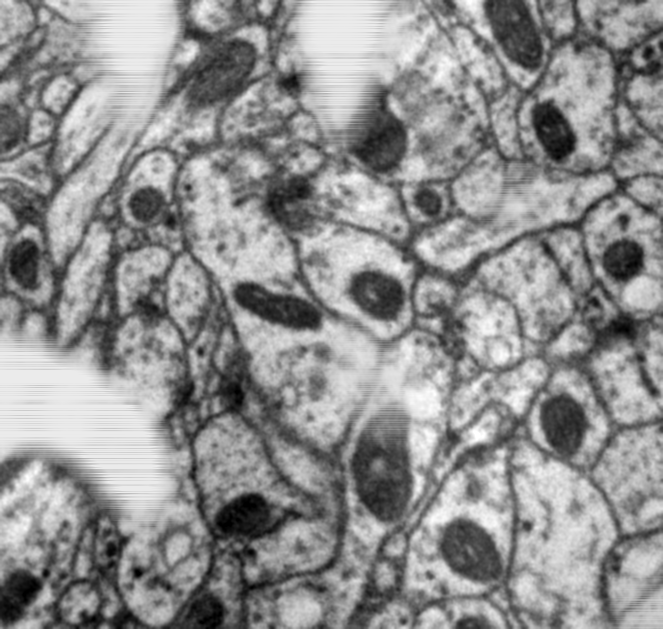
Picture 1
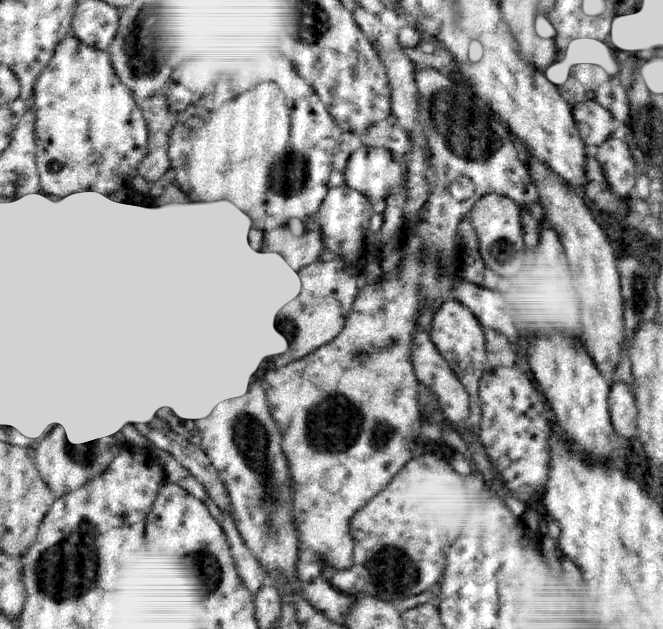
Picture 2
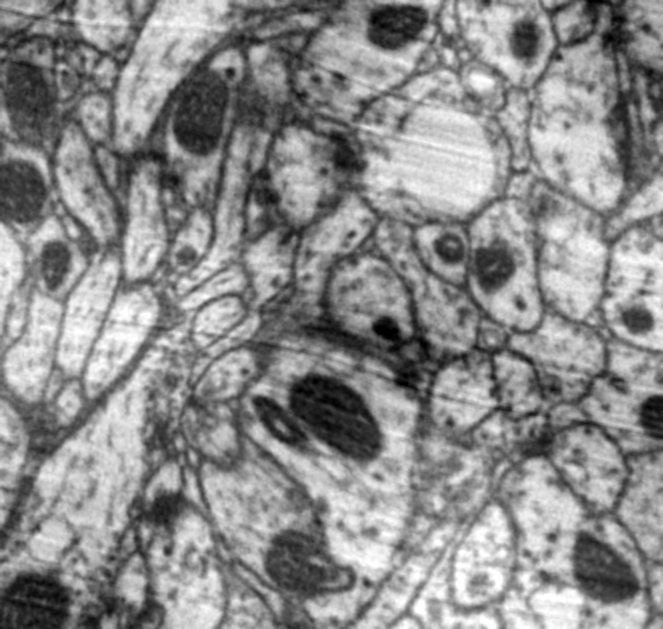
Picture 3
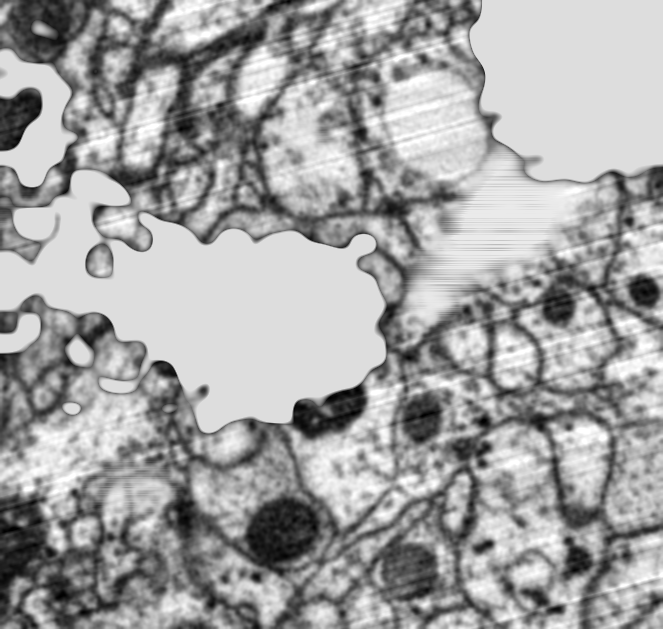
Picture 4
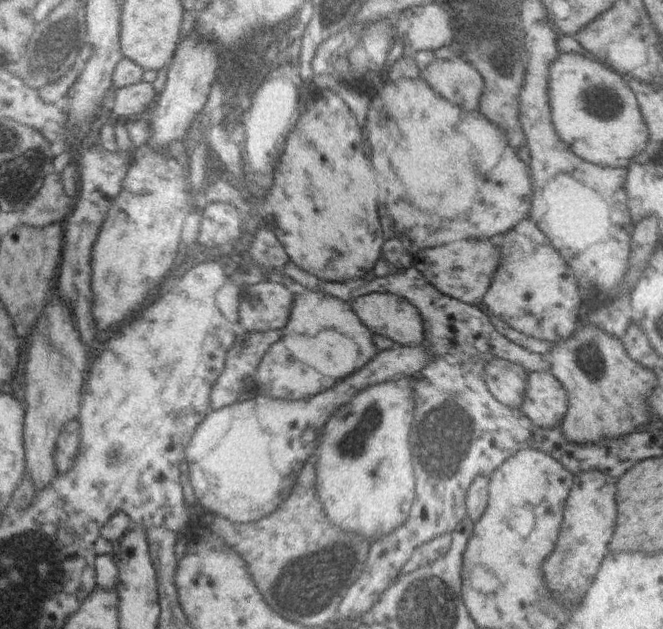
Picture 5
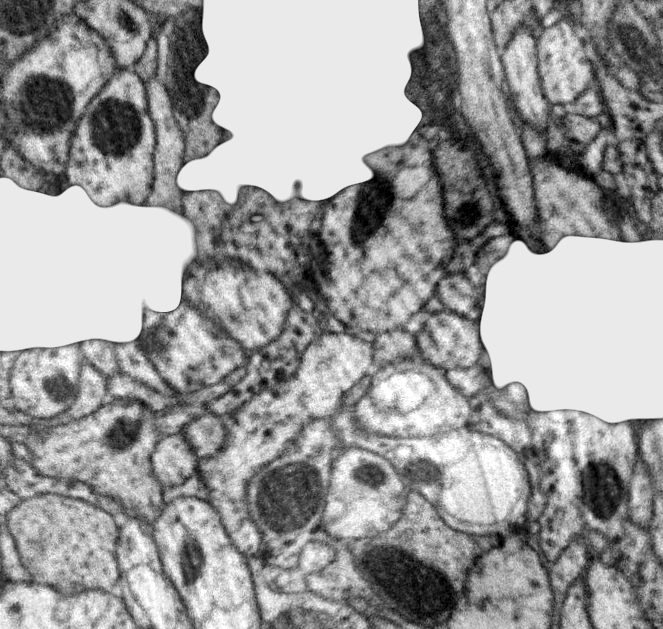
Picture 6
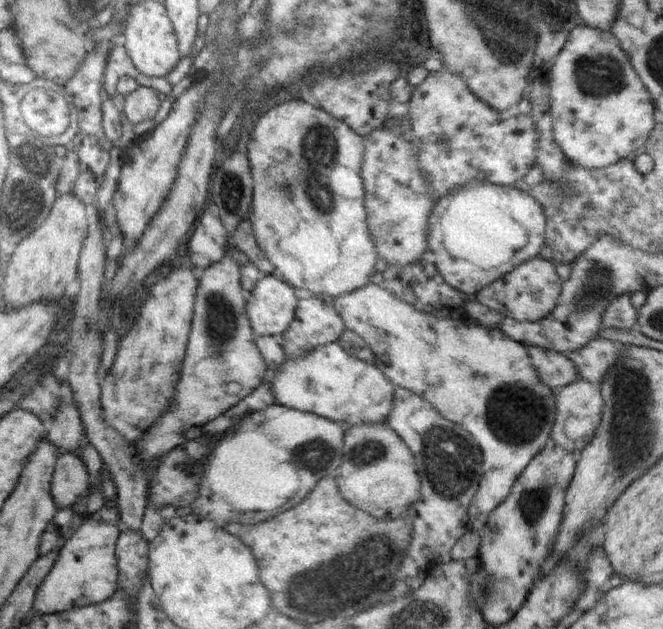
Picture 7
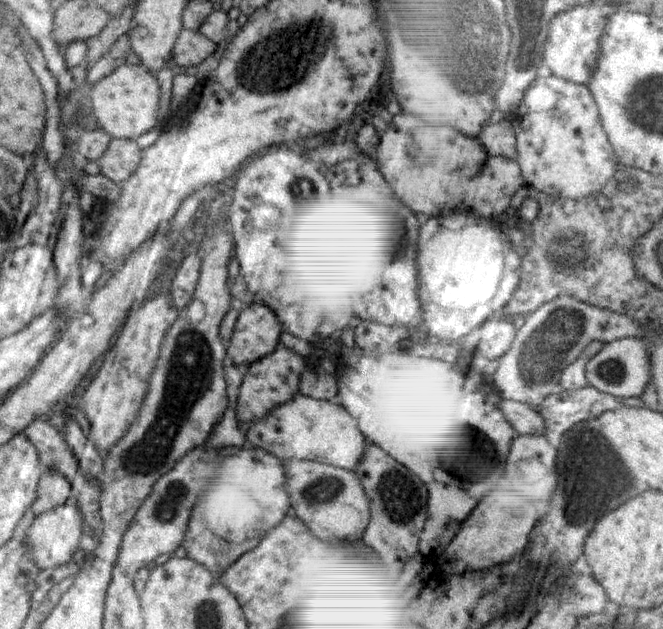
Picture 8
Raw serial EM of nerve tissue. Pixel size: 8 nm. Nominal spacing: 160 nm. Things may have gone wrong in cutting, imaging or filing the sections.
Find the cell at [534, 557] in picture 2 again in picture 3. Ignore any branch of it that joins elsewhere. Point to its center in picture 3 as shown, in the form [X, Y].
[185, 578]

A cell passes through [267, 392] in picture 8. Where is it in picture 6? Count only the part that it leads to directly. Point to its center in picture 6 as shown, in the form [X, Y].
[399, 346]

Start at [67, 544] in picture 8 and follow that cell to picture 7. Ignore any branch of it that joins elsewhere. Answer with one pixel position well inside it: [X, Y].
[70, 479]

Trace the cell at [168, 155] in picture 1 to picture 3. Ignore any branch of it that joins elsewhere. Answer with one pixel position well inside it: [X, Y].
[192, 243]

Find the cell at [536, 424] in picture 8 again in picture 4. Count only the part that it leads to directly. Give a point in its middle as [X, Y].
[466, 344]

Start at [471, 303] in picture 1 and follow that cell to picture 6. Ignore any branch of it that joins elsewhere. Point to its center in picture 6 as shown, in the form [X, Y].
[173, 461]

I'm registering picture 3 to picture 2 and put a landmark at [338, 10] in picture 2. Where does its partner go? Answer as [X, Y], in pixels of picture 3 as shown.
[348, 7]

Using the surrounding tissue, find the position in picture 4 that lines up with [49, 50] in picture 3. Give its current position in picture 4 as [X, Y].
[61, 0]

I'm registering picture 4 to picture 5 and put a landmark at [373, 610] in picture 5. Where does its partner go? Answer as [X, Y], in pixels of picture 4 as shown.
[352, 572]

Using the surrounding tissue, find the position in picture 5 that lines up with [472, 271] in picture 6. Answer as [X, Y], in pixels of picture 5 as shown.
[254, 241]

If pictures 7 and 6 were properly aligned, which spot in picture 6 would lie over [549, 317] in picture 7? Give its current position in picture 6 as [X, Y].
[180, 383]

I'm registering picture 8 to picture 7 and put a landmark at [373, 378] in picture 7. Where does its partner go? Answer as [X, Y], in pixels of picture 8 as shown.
[335, 416]

